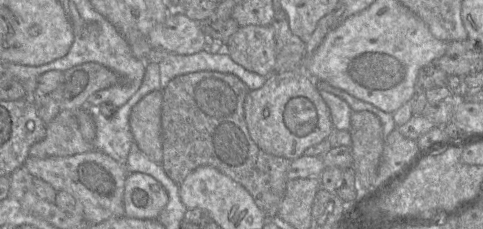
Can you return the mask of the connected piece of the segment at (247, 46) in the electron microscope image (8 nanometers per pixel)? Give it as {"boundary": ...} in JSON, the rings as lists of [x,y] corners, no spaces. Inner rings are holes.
{"boundary":[[[271,24],[240,27],[227,45],[232,60],[246,70],[264,77],[275,73],[276,42]]]}

